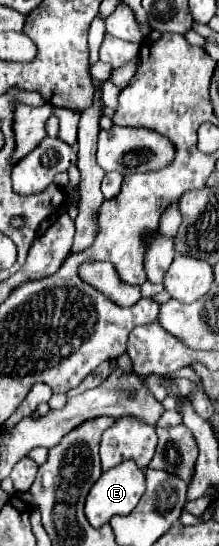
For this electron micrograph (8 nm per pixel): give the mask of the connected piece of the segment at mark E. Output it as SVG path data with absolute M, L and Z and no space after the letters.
M128 460L128 462L122 462L114 468L102 472L102 478L98 478L98 482L90 488L88 498L86 498L86 518L88 518L88 522L94 528L98 528L98 526L106 524L116 514L126 516L128 512L132 512L136 508L144 490L146 490L146 476L144 476L144 470L140 470L136 466L136 462Z

